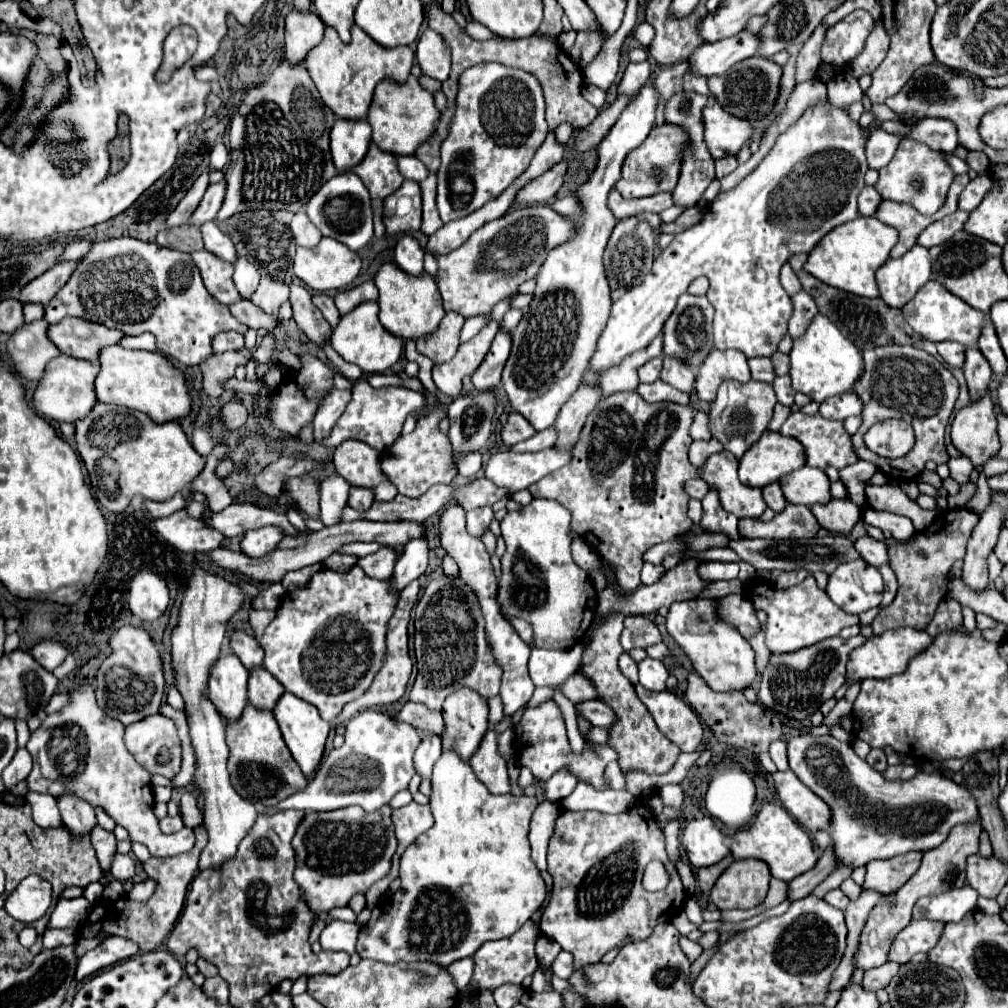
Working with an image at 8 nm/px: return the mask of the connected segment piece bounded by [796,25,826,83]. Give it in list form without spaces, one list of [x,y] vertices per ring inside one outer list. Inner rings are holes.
[[[818,25],[818,29],[810,35],[810,39],[800,49],[798,59],[796,59],[796,83],[802,83],[814,77],[818,69],[818,51],[822,47],[824,33],[826,33],[826,27]]]

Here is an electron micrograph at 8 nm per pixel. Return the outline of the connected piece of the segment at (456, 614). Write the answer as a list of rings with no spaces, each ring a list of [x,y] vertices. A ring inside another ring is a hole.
[[[440,577],[426,585],[424,595],[418,601],[416,611],[414,611],[414,625],[416,625],[416,635],[414,635],[416,647],[414,649],[416,649],[416,659],[418,659],[418,677],[412,685],[408,701],[424,703],[432,711],[442,711],[444,699],[462,687],[474,689],[482,699],[490,699],[498,695],[502,673],[500,673],[500,667],[494,663],[490,649],[486,649],[484,623],[482,623],[482,613],[478,611],[478,603],[474,595],[466,591],[466,585],[462,583],[460,577],[454,577],[454,579]]]

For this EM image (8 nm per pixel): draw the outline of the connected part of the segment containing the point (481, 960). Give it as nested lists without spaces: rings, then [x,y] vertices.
[[[528,921],[510,939],[498,939],[498,941],[484,943],[476,951],[476,955],[472,957],[476,961],[476,967],[474,967],[474,975],[470,979],[470,985],[476,989],[476,993],[492,991],[492,989],[496,989],[500,985],[506,985],[506,983],[520,985],[526,975],[534,973],[538,969],[538,961],[536,961],[536,955],[534,955],[536,939],[538,939],[536,921]]]

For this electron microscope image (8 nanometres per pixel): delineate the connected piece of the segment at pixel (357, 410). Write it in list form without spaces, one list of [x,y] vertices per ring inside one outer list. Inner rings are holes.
[[[358,379],[352,389],[352,401],[348,403],[346,411],[332,427],[330,435],[320,441],[320,445],[336,449],[340,443],[344,443],[348,439],[356,439],[356,441],[368,443],[370,447],[374,447],[378,451],[384,451],[386,447],[390,447],[390,443],[394,443],[400,437],[406,417],[420,415],[424,411],[426,411],[426,397],[422,393],[400,389],[400,387],[390,387],[390,391],[374,389],[364,379]]]

